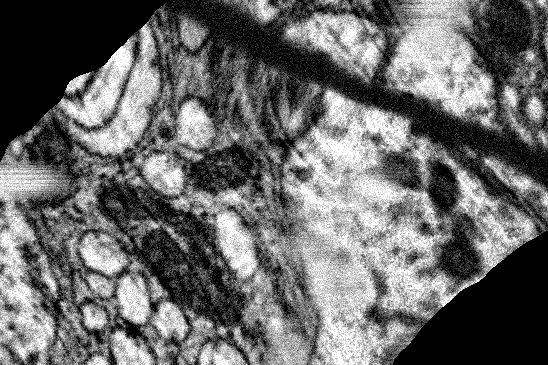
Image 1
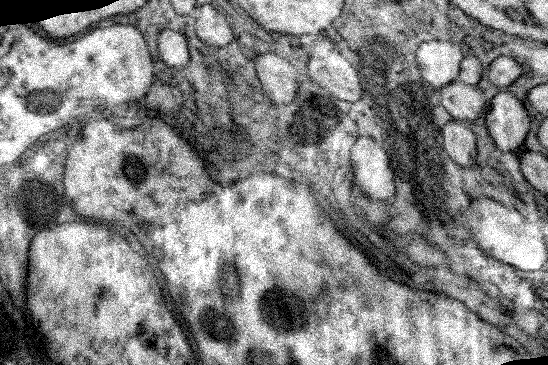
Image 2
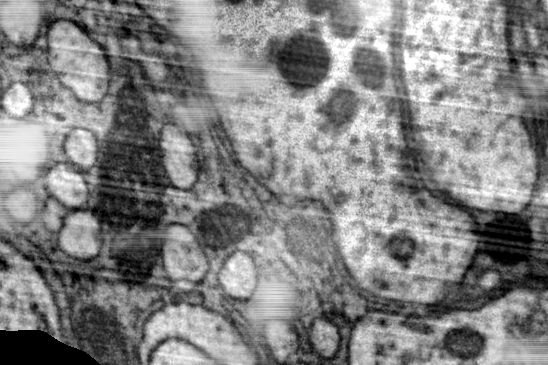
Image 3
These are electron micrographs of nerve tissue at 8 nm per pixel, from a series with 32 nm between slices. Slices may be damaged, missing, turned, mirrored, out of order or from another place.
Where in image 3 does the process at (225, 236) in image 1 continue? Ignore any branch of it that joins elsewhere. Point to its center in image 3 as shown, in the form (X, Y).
(180, 166)

